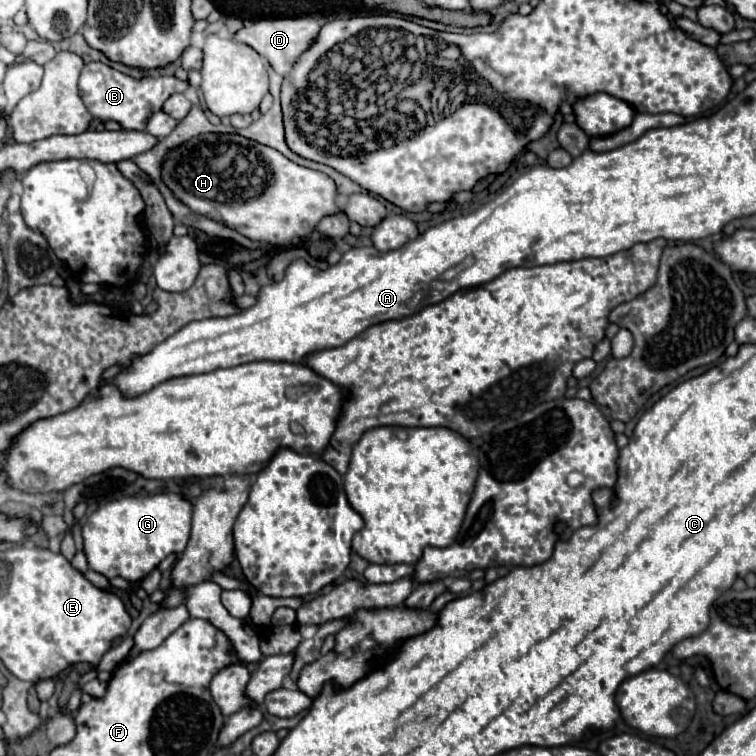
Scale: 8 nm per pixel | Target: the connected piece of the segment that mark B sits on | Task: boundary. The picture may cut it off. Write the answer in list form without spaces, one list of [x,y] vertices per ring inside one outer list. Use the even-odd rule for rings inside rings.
[[[88,62],[80,74],[80,96],[94,118],[114,120],[126,130],[144,130],[146,122],[152,114],[156,114],[162,104],[176,92],[184,92],[188,82],[182,82],[174,76],[158,76],[158,78],[142,78],[134,80],[102,62]]]

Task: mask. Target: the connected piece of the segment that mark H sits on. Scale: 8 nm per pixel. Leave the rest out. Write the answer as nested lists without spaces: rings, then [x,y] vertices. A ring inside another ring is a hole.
[[[238,134],[194,136],[192,140],[168,152],[162,168],[162,178],[168,184],[168,188],[176,194],[176,198],[180,198],[192,212],[222,222],[224,226],[240,232],[250,240],[282,248],[288,248],[288,244],[304,240],[326,214],[338,214],[340,210],[340,206],[336,204],[338,188],[330,176],[298,166],[286,156],[282,156],[278,150],[242,138]]]

